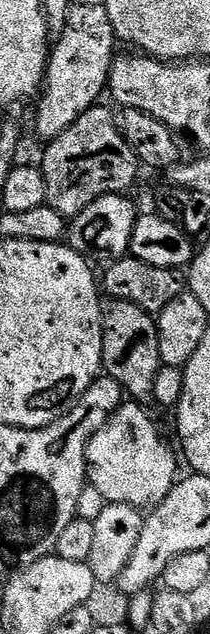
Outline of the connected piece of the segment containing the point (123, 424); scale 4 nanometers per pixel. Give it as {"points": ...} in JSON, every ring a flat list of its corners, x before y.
{"points":[[133,400,118,406,85,445,88,485,94,486,106,503,123,502,128,506,149,508,167,497,178,481,177,462,168,444,161,439,156,424,141,406,144,405]]}

